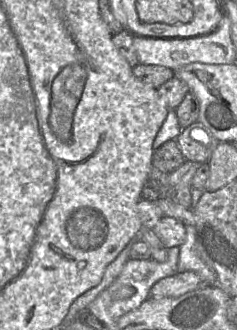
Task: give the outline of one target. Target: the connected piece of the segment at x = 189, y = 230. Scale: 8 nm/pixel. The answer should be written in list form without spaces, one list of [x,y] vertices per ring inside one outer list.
[[[191,225],[186,227],[185,241],[179,246],[177,273],[193,271],[203,280],[204,285],[215,285],[215,272],[199,257],[196,250],[196,229]]]

